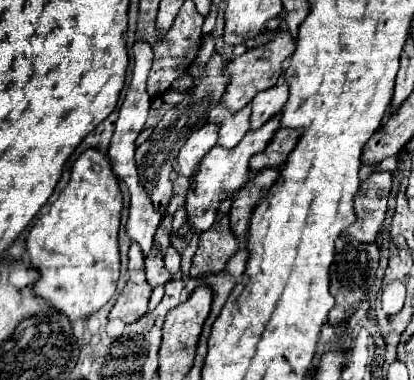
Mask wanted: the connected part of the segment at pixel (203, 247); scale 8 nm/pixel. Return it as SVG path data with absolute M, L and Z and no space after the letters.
M231 200L221 202L219 212L223 212L223 214L228 212L228 214L221 218L217 214L216 221L209 228L217 232L207 230L201 234L199 248L197 248L197 252L193 256L193 264L191 264L191 278L199 278L207 272L221 272L225 268L227 260L239 250L239 244L231 234L229 208L231 208Z

